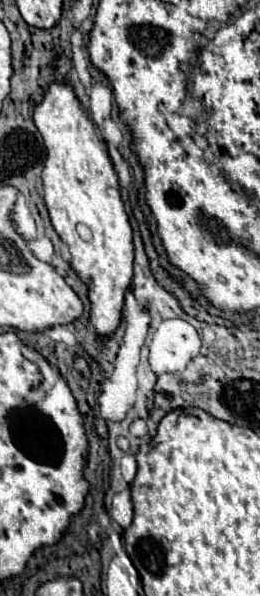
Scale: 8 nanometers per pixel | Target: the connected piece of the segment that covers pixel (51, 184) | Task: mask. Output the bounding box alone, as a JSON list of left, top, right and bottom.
[33,83,133,337]

